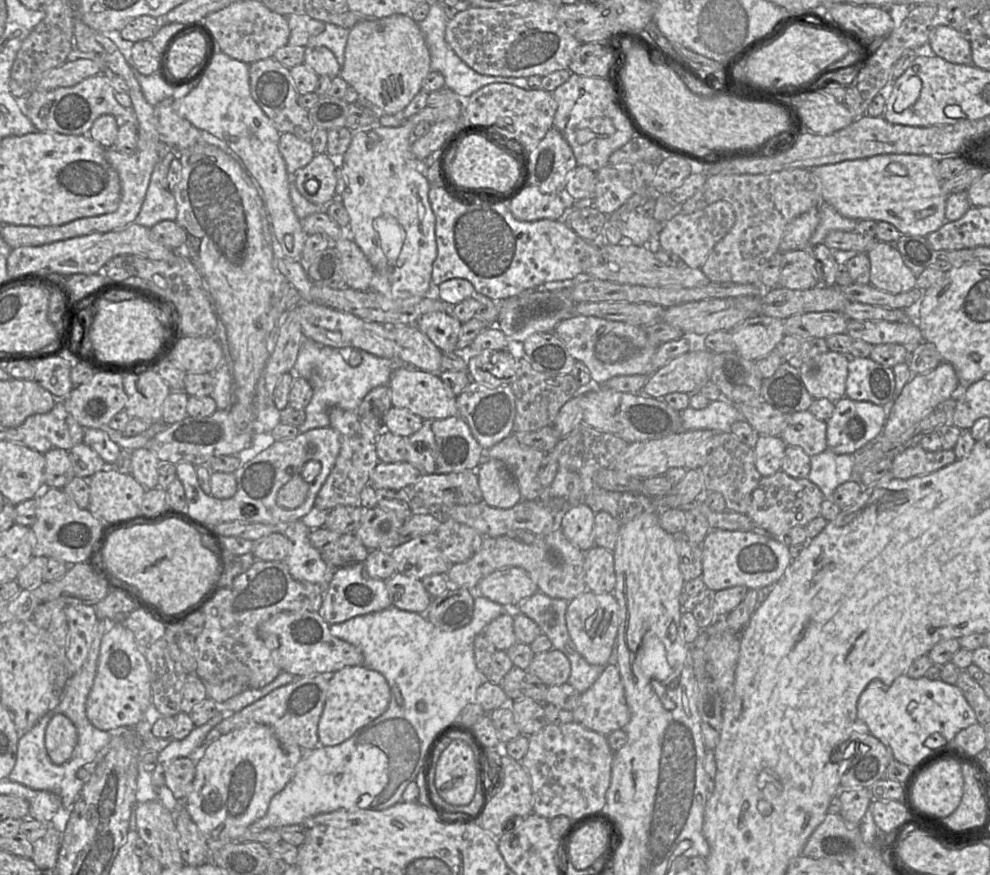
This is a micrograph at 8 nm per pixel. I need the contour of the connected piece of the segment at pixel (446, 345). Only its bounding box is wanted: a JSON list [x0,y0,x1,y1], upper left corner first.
[416,311,462,352]

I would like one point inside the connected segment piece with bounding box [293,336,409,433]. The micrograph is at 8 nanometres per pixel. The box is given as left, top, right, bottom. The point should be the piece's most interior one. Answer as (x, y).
(335, 383)

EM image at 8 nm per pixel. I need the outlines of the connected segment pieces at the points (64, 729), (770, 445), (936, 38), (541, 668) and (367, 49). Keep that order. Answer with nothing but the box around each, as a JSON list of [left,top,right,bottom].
[[45,714,78,765],[754,435,787,477],[929,25,972,64],[527,649,571,686],[340,14,430,114]]

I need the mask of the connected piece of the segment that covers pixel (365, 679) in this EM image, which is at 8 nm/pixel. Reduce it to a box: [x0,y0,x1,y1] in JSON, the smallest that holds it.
[318,665,391,746]

